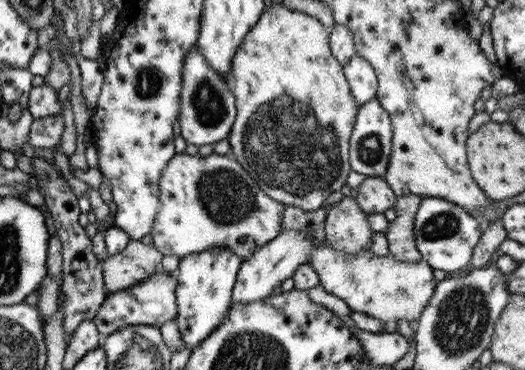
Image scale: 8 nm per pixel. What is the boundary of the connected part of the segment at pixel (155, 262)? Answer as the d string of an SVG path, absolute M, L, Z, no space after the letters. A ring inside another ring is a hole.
M141 240L130 241L123 251L108 256L102 262L105 289L111 294L132 288L134 285L145 281L160 269L163 256L162 253L159 253L159 251L155 249L153 243L145 245Z

